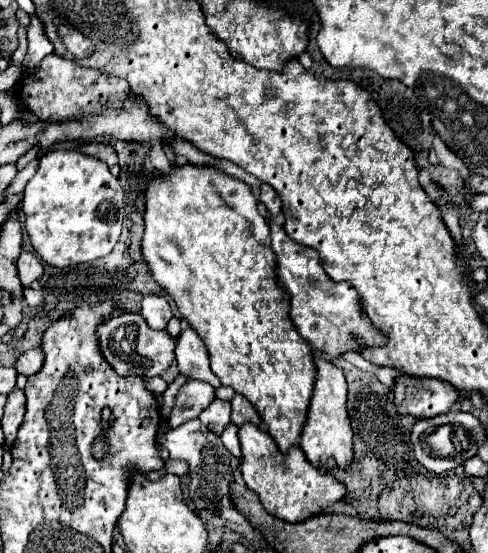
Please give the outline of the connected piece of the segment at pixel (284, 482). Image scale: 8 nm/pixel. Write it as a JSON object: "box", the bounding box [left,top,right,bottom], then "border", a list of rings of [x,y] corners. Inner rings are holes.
{"box":[238,424,346,522],"border":[[[242,424],[238,428],[242,448],[242,476],[250,490],[254,490],[268,514],[282,518],[284,522],[302,522],[314,514],[322,514],[326,508],[344,500],[346,486],[338,482],[330,472],[320,470],[308,462],[302,448],[294,444],[286,454],[274,444],[274,438],[254,424]]]}

